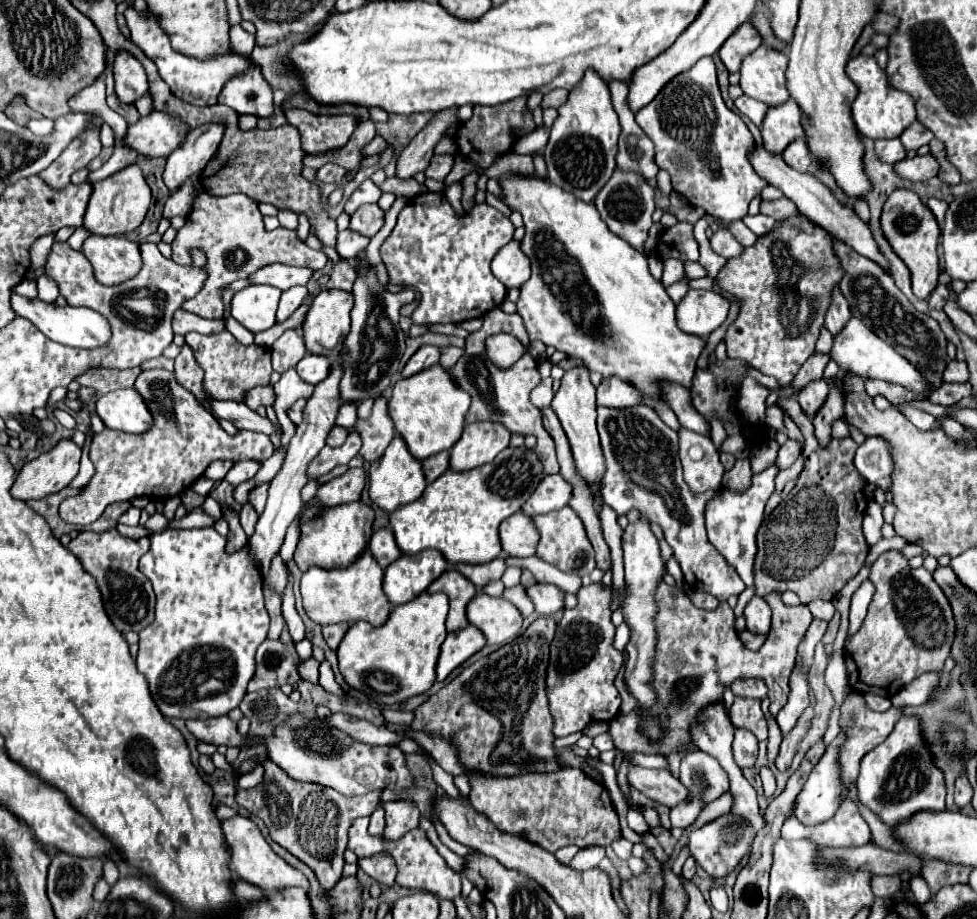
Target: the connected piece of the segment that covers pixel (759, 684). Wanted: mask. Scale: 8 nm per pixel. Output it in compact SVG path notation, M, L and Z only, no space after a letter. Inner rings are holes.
M749 678L749 680L735 680L731 684L731 690L735 696L741 698L757 698L763 700L767 696L767 684L759 678Z

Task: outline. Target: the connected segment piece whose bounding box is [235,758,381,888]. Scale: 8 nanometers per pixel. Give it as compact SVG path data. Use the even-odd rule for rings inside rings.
M269 758L263 762L265 776L255 788L235 790L235 802L247 808L251 814L259 816L271 834L271 838L289 850L293 856L303 860L319 878L325 888L333 888L341 880L345 866L343 852L347 848L349 824L361 816L371 816L381 804L381 790L367 792L363 796L341 798L337 790L317 786L313 782L293 782L275 762Z

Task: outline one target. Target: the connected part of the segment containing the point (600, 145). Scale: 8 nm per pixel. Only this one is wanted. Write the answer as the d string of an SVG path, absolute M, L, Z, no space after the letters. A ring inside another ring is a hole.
M587 70L585 78L581 78L581 86L569 92L567 102L559 108L559 116L551 126L551 136L543 152L549 170L549 182L561 186L583 202L591 202L615 170L619 134L621 124L611 104L609 88L605 82L601 82L601 78L597 78L597 72ZM569 136L585 140L573 140Z

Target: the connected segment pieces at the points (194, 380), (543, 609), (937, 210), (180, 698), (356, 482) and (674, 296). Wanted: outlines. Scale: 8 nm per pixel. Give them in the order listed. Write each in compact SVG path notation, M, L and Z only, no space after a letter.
M187 344L181 346L181 354L175 358L175 378L191 394L195 394L199 398L199 402L205 402L205 398L209 398L209 394L201 386L203 370L197 364L197 360L193 356L193 350Z
M535 584L527 588L527 594L539 616L551 616L563 608L563 592L553 584Z
M929 198L927 206L929 206L929 210L935 214L935 218L937 218L937 224L939 224L939 228L941 228L941 222L945 220L947 202L945 202L945 200L937 200L937 198Z
M191 528L191 530L165 530L161 534L155 534L151 538L151 548L147 554L143 554L139 562L139 570L151 580L155 596L157 596L157 606L155 606L155 622L139 632L139 654L137 654L137 668L139 672L147 678L151 696L157 704L157 708L163 712L165 718L213 718L213 714L227 714L229 710L237 708L247 692L247 684L255 674L255 652L257 646L267 638L269 630L269 614L265 614L265 598L263 598L263 576L259 568L255 566L251 554L249 554L249 544L245 544L241 550L227 554L225 550L227 540L217 534L213 528Z
M349 468L339 478L333 478L329 482L321 484L313 500L317 504L325 504L325 506L347 504L347 502L359 500L363 488L365 488L365 472L363 472L363 468Z
M675 282L675 284L671 284L671 286L667 288L667 294L669 294L671 300L677 304L677 302L685 296L687 290L689 290L689 288L687 288L687 282Z

